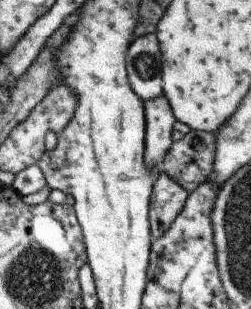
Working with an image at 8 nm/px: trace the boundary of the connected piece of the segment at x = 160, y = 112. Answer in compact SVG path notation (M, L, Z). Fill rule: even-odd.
M162 94L156 98L150 98L143 102L143 119L145 122L144 134L144 164L150 166L160 166L164 160L164 154L170 150L172 140L172 124L175 118L170 110L170 106Z

